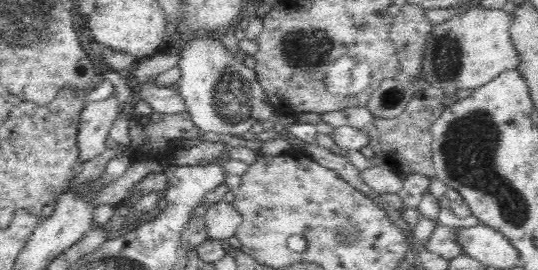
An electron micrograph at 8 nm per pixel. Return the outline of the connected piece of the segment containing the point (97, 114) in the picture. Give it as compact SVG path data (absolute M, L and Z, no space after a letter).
M109 96L105 100L88 101L79 119L77 146L79 160L89 162L99 154L108 152L105 145L119 110L117 97Z

